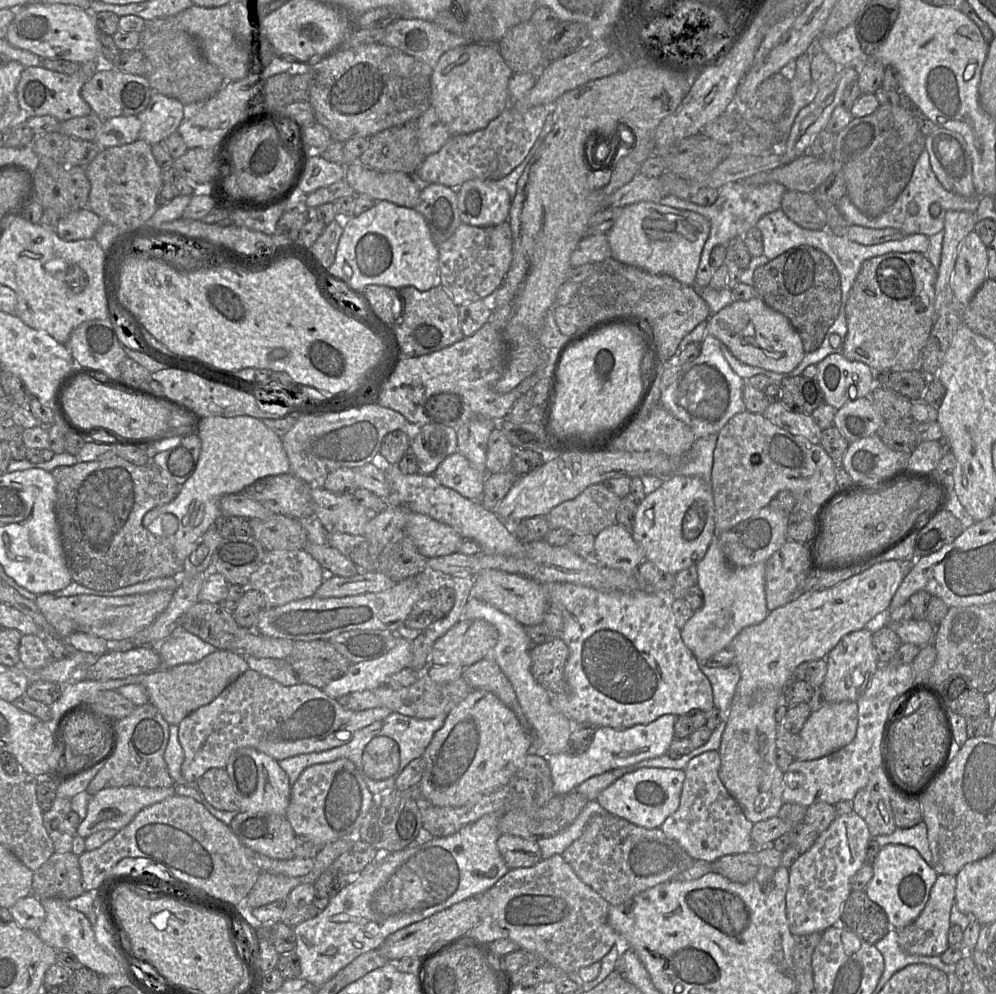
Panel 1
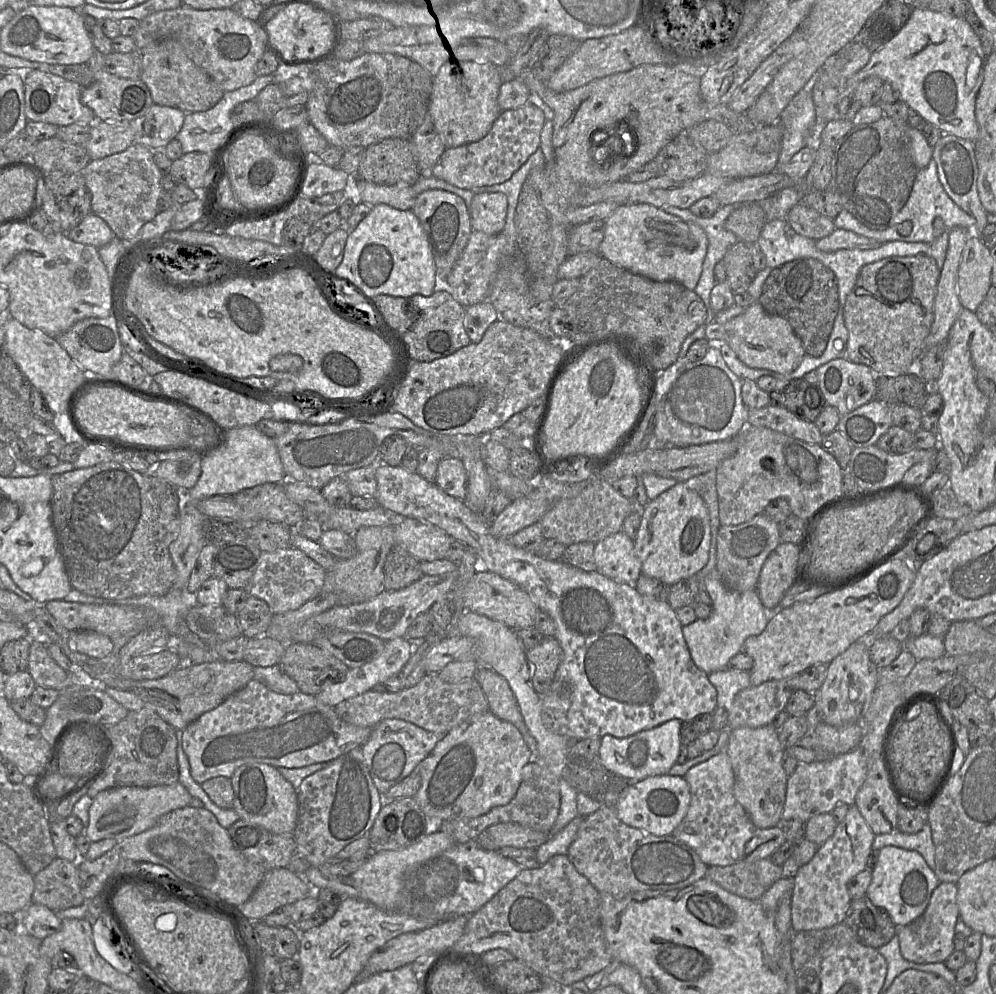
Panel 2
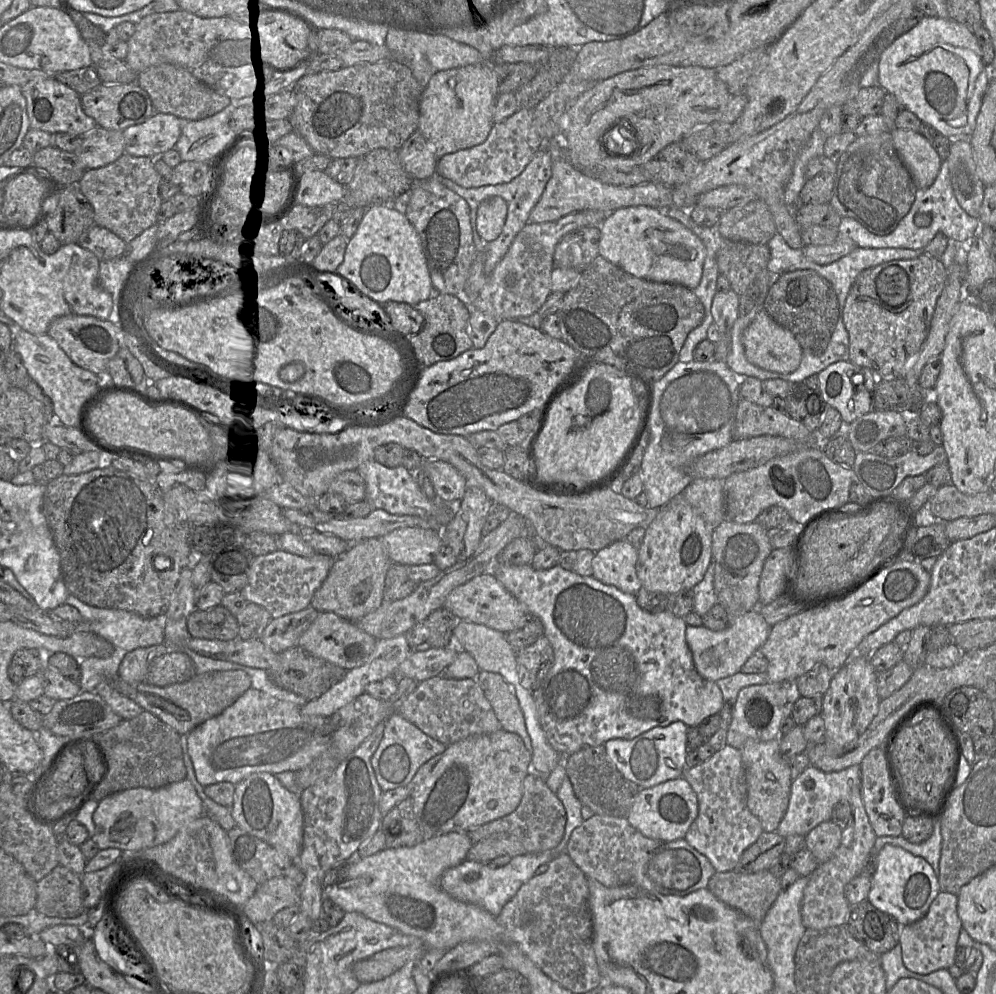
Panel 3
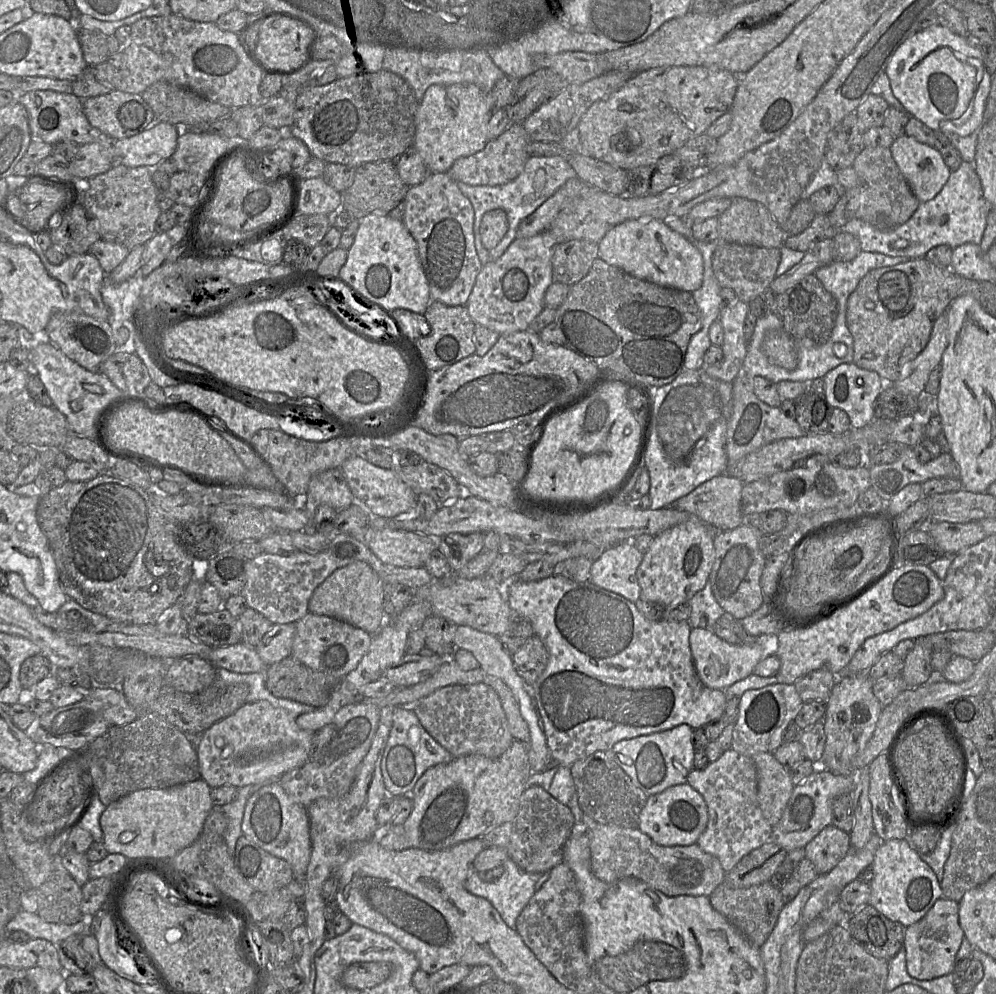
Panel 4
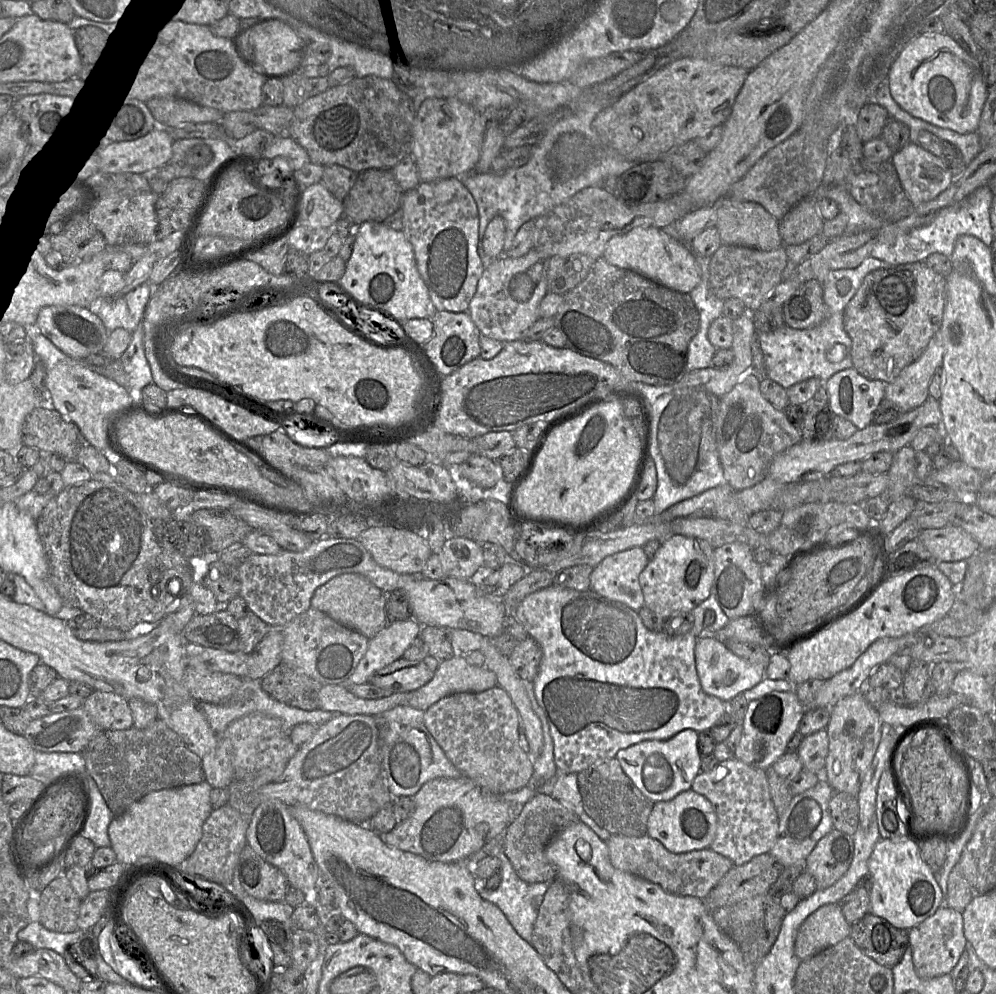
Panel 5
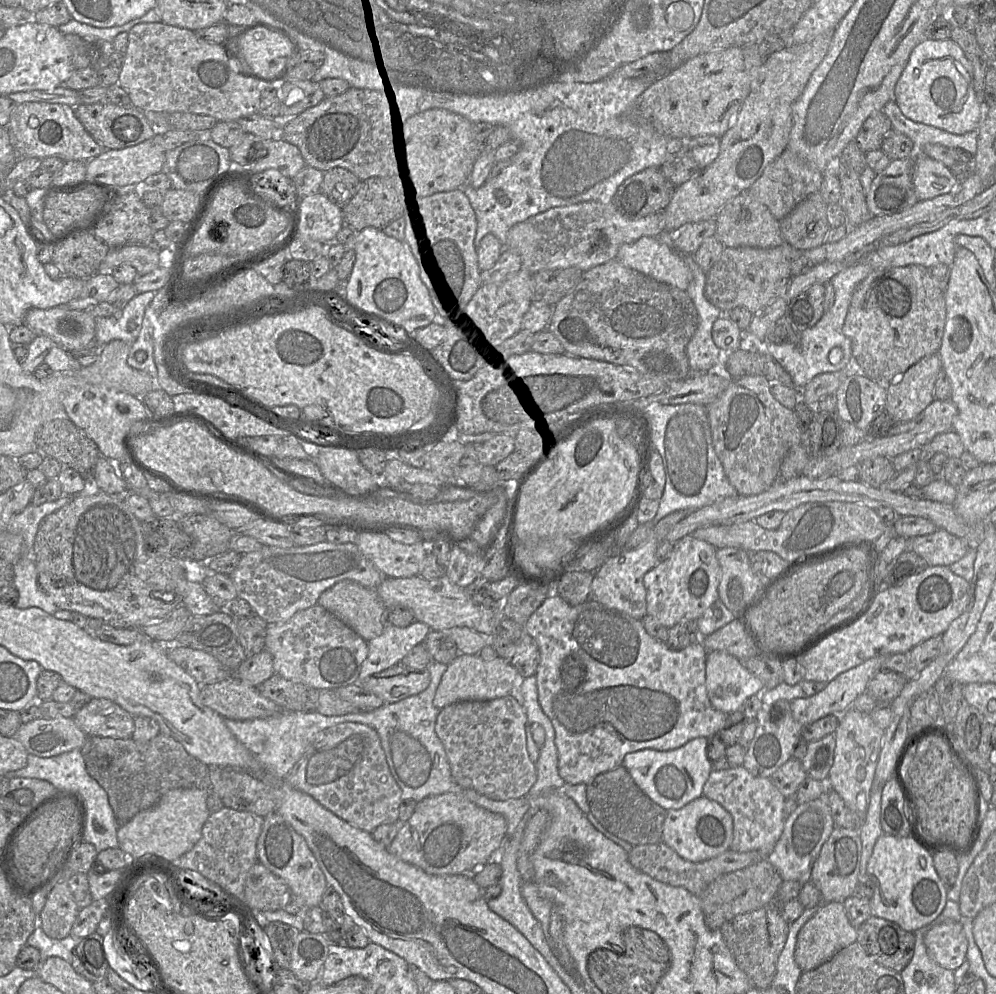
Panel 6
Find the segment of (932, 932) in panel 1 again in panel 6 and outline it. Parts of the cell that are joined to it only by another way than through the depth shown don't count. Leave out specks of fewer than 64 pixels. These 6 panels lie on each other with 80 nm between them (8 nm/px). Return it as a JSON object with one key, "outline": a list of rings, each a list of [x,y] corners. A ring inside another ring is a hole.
{"outline":[[[961,922],[933,925],[924,942],[928,955],[943,968],[954,972],[966,960],[967,939]]]}

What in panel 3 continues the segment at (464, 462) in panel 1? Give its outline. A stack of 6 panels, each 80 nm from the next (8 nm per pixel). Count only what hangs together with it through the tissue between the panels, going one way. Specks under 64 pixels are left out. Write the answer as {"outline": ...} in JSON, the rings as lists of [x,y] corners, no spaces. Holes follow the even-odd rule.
{"outline":[[[424,460],[424,471],[441,501],[462,500],[466,491],[466,480],[454,466],[442,460]]]}

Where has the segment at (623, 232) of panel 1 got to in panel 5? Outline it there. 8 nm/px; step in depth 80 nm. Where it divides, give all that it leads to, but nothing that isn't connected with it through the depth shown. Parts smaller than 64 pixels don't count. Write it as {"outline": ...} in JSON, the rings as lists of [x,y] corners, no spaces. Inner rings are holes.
{"outline":[[[636,227],[625,234],[613,236],[607,242],[602,258],[614,266],[637,272],[670,289],[690,293],[701,281],[695,254],[687,249],[681,239],[665,229]]]}

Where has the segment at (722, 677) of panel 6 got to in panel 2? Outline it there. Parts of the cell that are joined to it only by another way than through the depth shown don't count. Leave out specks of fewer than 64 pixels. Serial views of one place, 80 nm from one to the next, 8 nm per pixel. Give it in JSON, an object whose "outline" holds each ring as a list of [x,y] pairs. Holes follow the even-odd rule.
{"outline":[[[716,567],[703,578],[703,584],[705,591],[712,601],[711,614],[706,619],[697,618],[691,624],[683,626],[682,633],[694,664],[708,675],[712,672],[726,669],[729,660],[736,654],[742,652],[745,640],[750,636],[759,635],[763,632],[770,619],[770,610],[763,607],[756,589],[744,592],[727,589],[721,582]]]}

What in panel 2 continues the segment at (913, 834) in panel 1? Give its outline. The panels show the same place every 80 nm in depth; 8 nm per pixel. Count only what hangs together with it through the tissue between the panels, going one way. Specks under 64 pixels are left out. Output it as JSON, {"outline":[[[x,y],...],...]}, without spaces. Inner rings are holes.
{"outline":[[[928,822],[915,834],[907,834],[897,830],[894,833],[875,835],[872,849],[879,851],[887,845],[919,852],[927,862],[927,865],[933,871],[935,870],[935,847]]]}

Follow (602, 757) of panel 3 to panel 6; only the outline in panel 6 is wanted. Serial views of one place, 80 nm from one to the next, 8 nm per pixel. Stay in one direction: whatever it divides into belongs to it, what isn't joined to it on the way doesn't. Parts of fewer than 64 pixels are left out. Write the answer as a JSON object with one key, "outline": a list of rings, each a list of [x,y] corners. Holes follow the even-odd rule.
{"outline":[[[620,766],[599,774],[588,782],[586,797],[594,818],[617,838],[633,846],[662,842],[666,810],[654,803],[637,787],[624,767]]]}

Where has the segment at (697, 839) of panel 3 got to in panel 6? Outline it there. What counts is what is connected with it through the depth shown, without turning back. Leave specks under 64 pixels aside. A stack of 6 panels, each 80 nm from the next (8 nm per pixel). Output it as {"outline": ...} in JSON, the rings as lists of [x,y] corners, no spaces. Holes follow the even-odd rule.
{"outline":[[[743,766],[711,771],[703,786],[702,796],[722,806],[733,819],[731,851],[758,851],[766,857],[778,841],[786,817],[785,798],[769,778],[755,777]]]}

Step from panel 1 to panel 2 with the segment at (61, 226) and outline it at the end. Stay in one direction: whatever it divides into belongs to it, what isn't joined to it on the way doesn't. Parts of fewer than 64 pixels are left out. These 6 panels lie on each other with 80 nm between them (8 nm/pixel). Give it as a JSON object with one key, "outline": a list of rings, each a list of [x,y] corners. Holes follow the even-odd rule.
{"outline":[[[94,213],[85,216],[77,226],[65,234],[74,242],[92,245],[96,248],[105,246],[115,237],[108,224]]]}

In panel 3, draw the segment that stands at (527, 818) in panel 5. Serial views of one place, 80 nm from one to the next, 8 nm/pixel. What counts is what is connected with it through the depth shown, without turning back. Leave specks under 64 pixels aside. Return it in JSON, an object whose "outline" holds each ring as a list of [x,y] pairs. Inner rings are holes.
{"outline":[[[530,772],[523,781],[522,798],[518,807],[510,814],[475,827],[467,832],[472,843],[489,837],[510,837],[517,839],[526,853],[539,854],[554,850],[565,834],[566,812],[558,796],[552,792],[546,781]]]}

